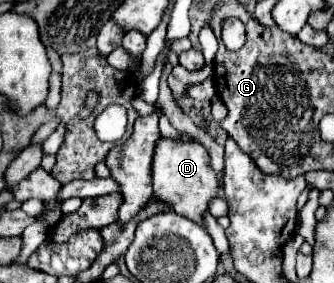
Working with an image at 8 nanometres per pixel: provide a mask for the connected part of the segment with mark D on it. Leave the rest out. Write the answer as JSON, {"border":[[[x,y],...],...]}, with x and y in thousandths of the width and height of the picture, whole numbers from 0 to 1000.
{"border":[[[482,484],[458,548],[458,696],[482,717],[500,717],[512,746],[560,760],[614,809],[608,767],[626,739],[626,710],[644,703],[650,689],[656,689],[656,633],[632,597],[620,527],[590,498],[536,505]]]}

